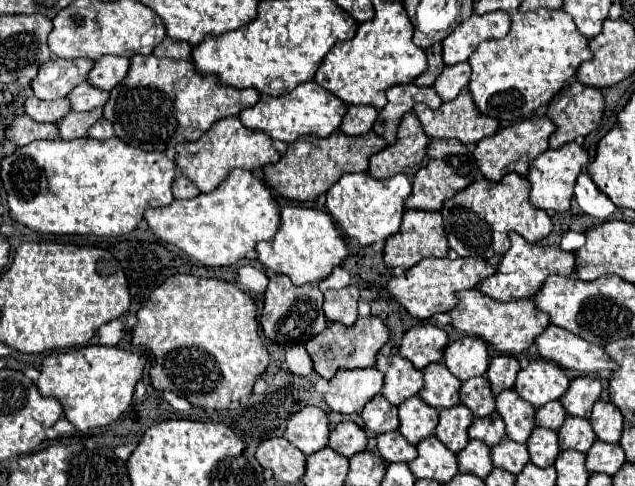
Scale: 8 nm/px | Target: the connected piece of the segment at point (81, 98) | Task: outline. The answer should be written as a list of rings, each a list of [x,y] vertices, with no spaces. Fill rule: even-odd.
[[[83,82],[83,84],[75,86],[75,90],[71,90],[71,94],[67,98],[71,102],[71,110],[79,112],[79,110],[91,110],[91,108],[103,106],[109,98],[109,92],[97,90],[97,88]]]

